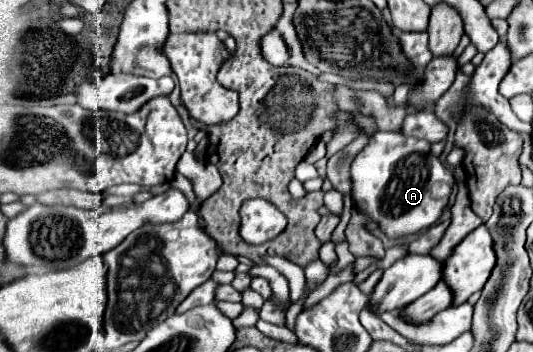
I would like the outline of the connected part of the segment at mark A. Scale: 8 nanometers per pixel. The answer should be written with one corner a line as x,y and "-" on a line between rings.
377,131
365,149
351,163
351,191
353,205
357,211
365,213
369,221
377,223
381,233
389,239
403,239
415,235
431,225
435,225
449,203
449,195
453,189
453,175
439,161
439,157
431,155
431,143
415,137
407,137
399,131

